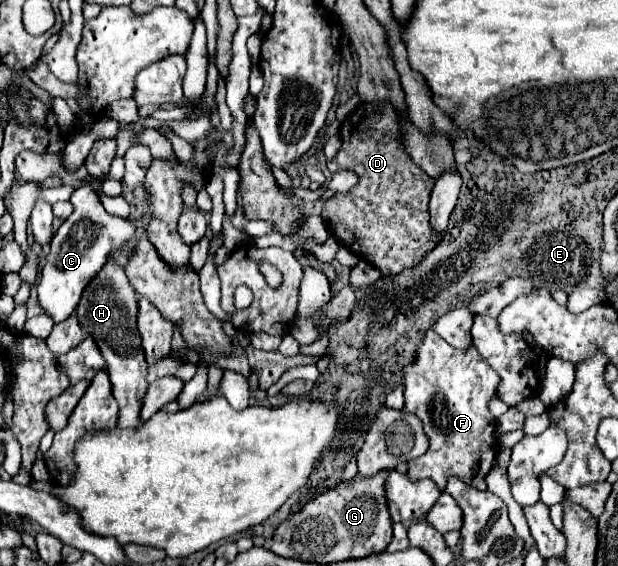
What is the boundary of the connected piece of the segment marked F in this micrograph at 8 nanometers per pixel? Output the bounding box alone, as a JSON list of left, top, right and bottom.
[403,330,499,490]

